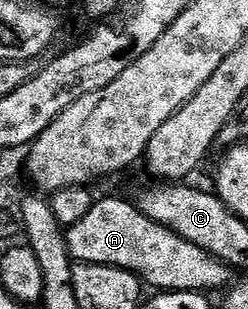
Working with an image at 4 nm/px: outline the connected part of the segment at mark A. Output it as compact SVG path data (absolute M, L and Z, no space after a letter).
M99 197L88 215L84 216L80 223L67 229L66 243L71 259L75 263L104 264L127 270L138 275L147 287L155 286L153 289L158 292L168 290L211 292L210 290L218 290L221 286L231 285L231 267L225 266L211 254L204 252L204 248L196 248L196 244L188 244L188 240L176 236L176 232L156 224L148 216L144 216L133 201L125 202L122 198Z

